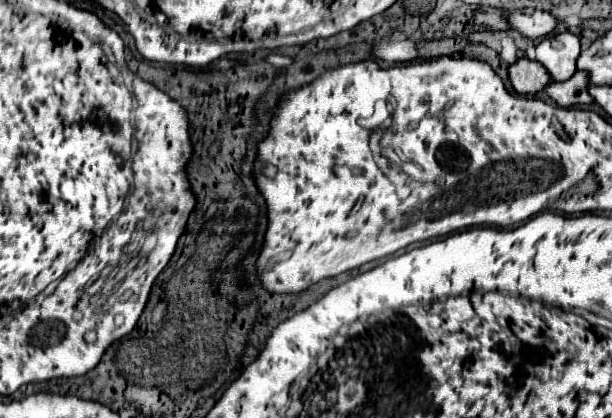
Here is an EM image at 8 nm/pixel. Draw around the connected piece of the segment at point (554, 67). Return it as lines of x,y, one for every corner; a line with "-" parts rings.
573,33
547,35
535,47
537,61
547,69
551,81
565,81
575,73
579,55
579,39

